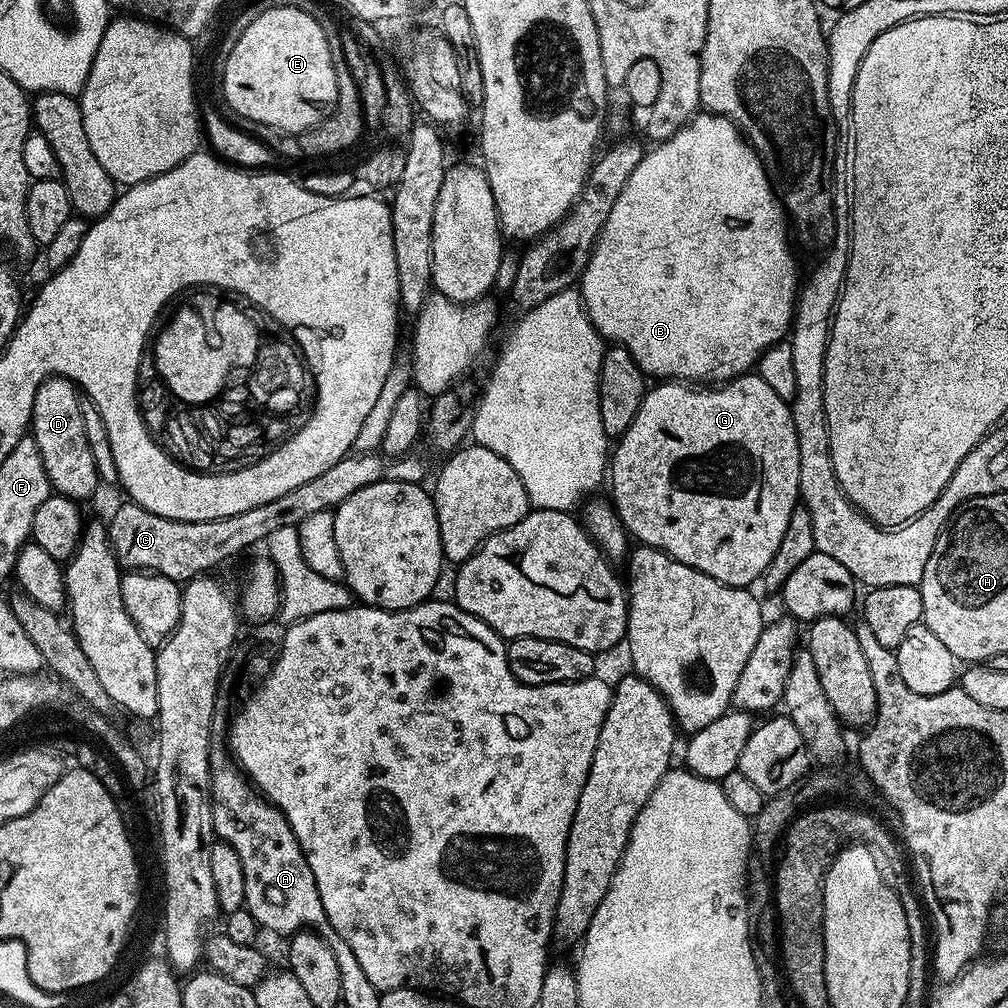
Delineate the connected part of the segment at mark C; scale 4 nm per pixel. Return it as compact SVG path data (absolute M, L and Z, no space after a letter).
M379 451L346 455L334 462L330 470L322 470L322 474L316 475L310 482L302 482L302 486L282 494L282 498L273 498L262 506L242 510L242 514L226 518L171 520L137 504L124 502L113 514L112 521L107 521L108 541L121 569L157 572L177 582L195 580L198 576L216 570L212 568L226 563L231 556L255 544L263 545L268 536L281 526L299 526L303 520L310 518L310 514L334 510L346 502L350 494L362 490L362 486L370 486L379 480L420 484L428 468L422 457L414 455L390 458L381 455Z

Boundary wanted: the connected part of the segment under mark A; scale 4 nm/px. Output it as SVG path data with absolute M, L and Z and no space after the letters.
M216 750L212 754L212 821L215 835L223 843L234 846L238 858L242 858L242 874L246 882L244 903L261 929L269 928L283 938L288 938L294 932L320 930L328 924L314 874L304 860L304 852L296 840L294 830L280 809L257 793L227 751Z

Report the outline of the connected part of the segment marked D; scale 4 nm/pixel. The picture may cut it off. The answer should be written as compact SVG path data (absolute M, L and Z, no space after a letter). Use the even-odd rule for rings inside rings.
M49 376L41 382L34 394L30 425L30 435L38 442L38 450L42 454L42 466L46 466L46 474L53 489L59 495L68 496L77 502L84 502L87 496L94 495L96 487L101 487L102 484L98 466L94 466L94 454L90 454L90 442L86 442L86 426L82 422L80 409L81 399L81 393L71 380L67 380L65 376Z

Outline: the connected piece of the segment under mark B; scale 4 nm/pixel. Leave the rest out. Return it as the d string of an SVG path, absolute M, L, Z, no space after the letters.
M700 110L671 138L659 141L645 151L642 162L638 162L634 174L630 174L630 182L622 186L622 194L618 194L618 202L614 202L614 210L610 210L606 226L602 226L590 254L590 262L578 281L578 291L584 299L584 308L596 331L605 341L630 350L634 362L638 362L645 377L655 378L660 382L727 382L751 373L761 354L789 335L802 280L801 277L796 277L796 260L792 257L788 236L790 240L790 224L786 219L784 205L776 194L760 155L745 140L743 132L733 120Z

